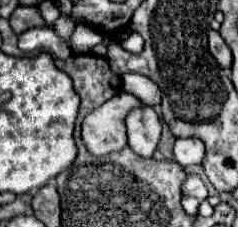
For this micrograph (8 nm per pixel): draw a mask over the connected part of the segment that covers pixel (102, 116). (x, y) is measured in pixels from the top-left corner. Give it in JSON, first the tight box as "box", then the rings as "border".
{"box":[81,90,143,156],"border":[[[121,90],[103,106],[89,112],[81,126],[81,134],[89,152],[95,156],[105,156],[123,150],[127,146],[125,118],[133,108],[139,106],[143,106],[143,102],[137,96]]]}

